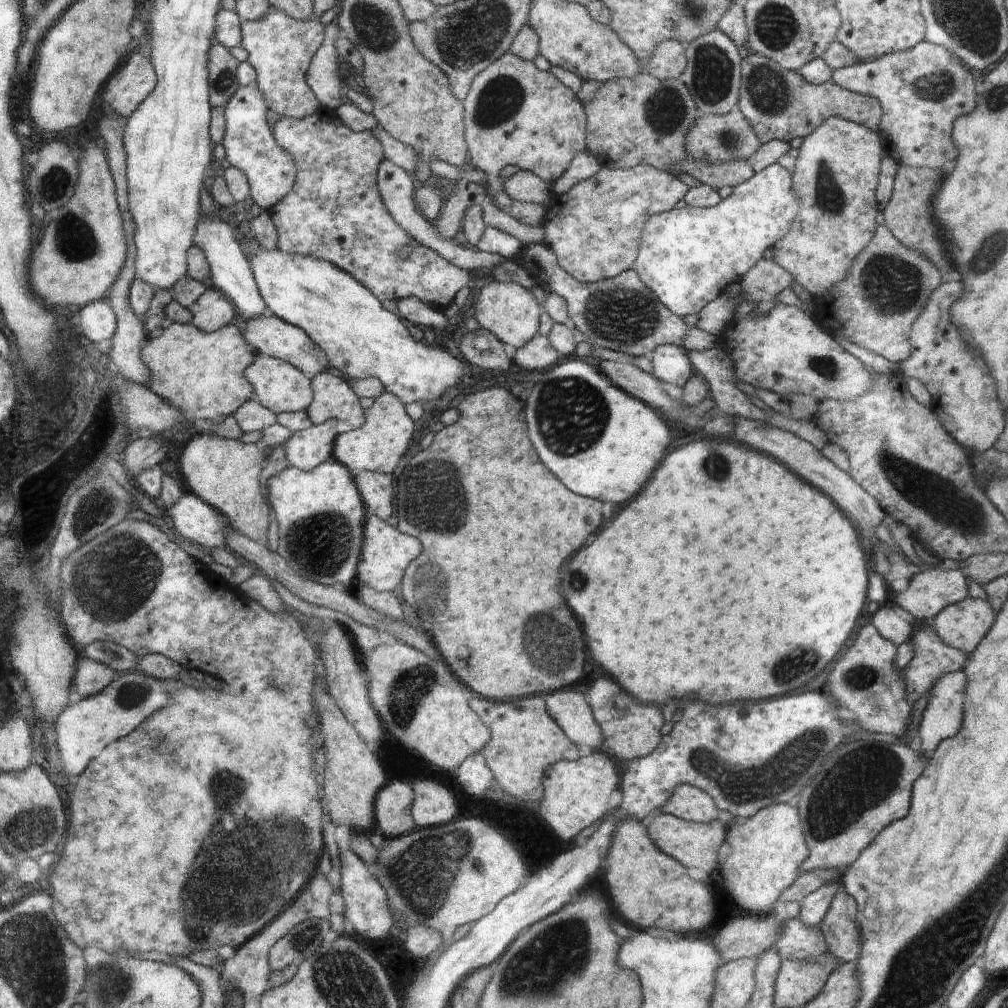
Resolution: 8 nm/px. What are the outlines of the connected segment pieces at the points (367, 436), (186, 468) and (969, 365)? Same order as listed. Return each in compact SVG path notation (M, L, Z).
M384 391L374 400L373 406L367 409L366 422L360 428L342 433L334 445L334 456L338 462L345 463L350 470L374 471L392 475L400 458L408 450L408 444L414 434L414 422L406 414L404 403L398 395Z
M200 432L186 447L181 457L181 470L194 494L217 507L230 521L230 526L252 540L267 544L270 510L262 496L260 478L264 468L264 452L257 443L223 438Z
M946 282L930 296L910 332L912 353L897 366L898 372L906 380L915 379L924 384L933 403L930 408L957 443L984 452L992 448L1004 432L1006 412L996 400L994 380L988 374L982 354L964 344L962 336L958 334L957 324L952 320L950 310L961 297L960 282Z

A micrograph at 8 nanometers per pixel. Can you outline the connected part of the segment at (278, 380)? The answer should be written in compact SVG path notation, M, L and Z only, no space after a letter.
M259 355L246 369L246 378L254 385L255 399L274 414L305 411L313 402L310 378L304 376L304 371L282 359Z

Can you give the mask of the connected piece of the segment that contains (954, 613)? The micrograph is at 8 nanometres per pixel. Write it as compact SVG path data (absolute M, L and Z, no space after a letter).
M967 597L934 617L937 634L944 643L970 655L993 629L996 612L986 599Z

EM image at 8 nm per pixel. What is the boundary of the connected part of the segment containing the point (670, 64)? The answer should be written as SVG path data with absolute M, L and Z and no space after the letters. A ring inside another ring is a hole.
M673 39L662 41L656 46L652 60L647 63L648 74L656 79L678 79L688 65L686 48L686 45Z

